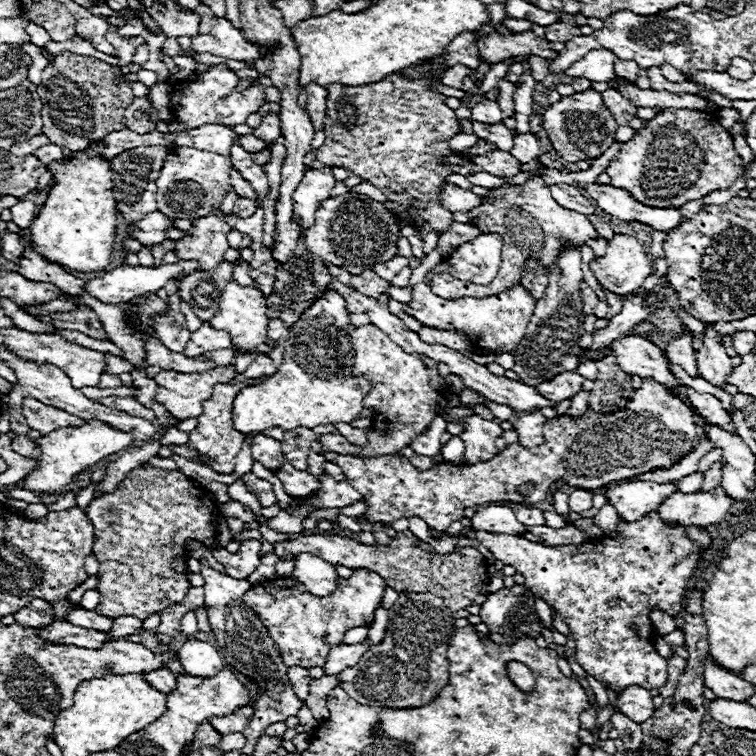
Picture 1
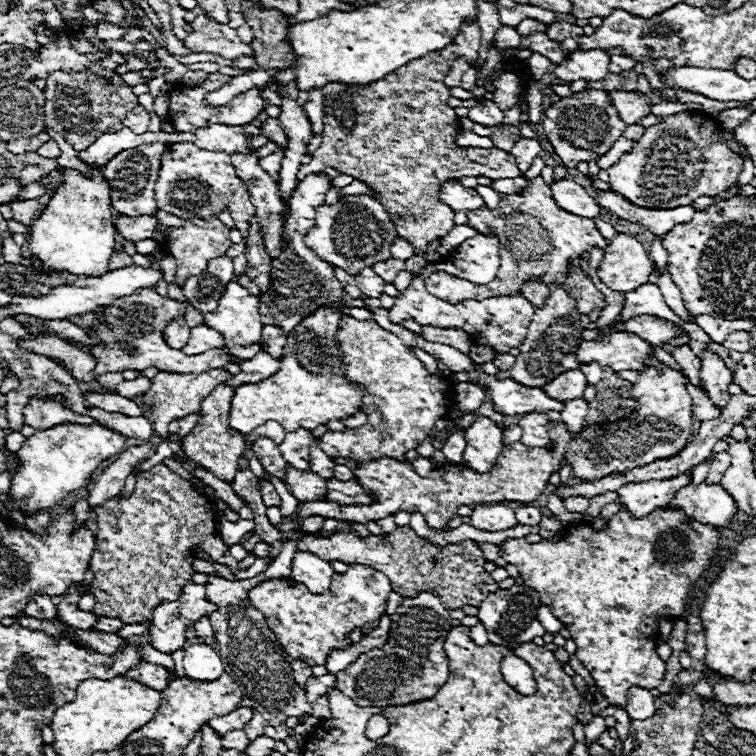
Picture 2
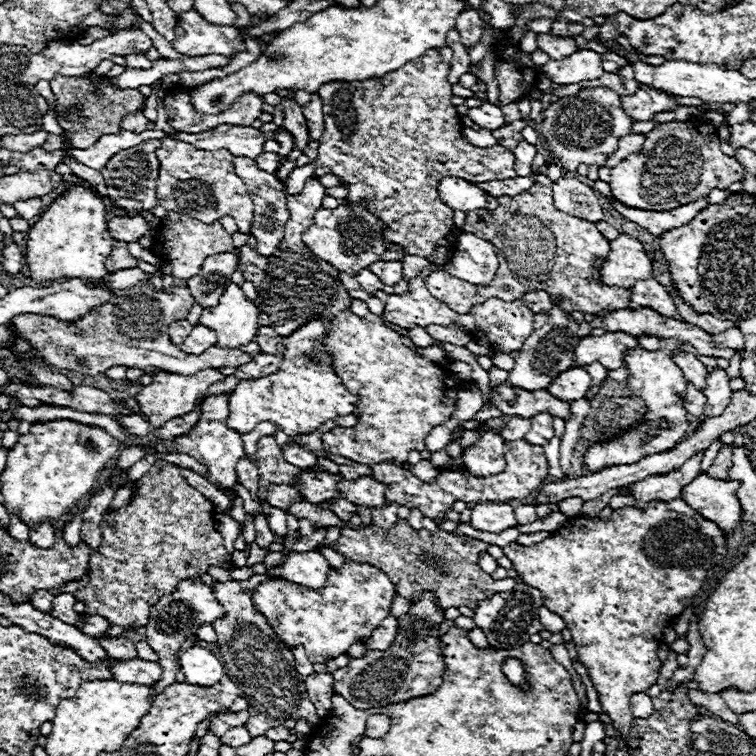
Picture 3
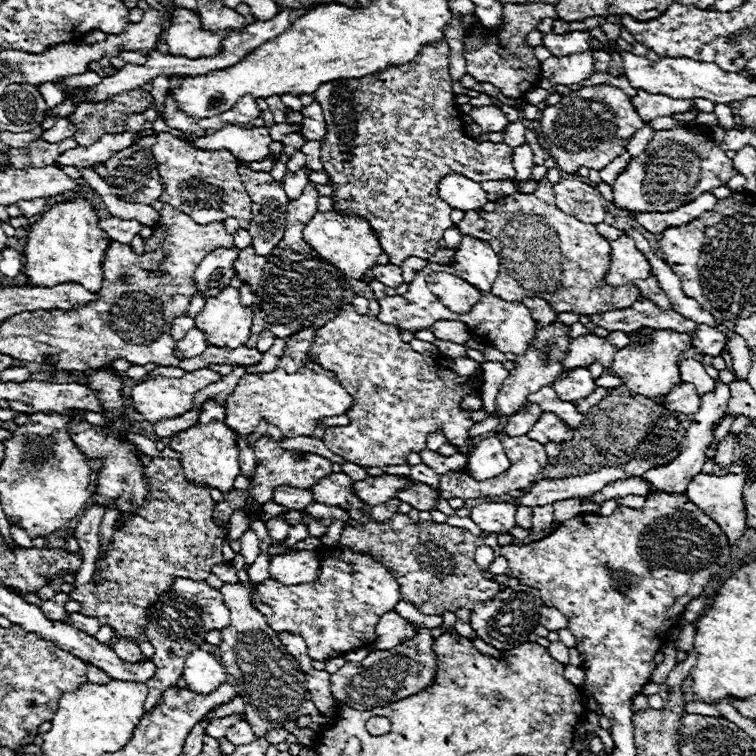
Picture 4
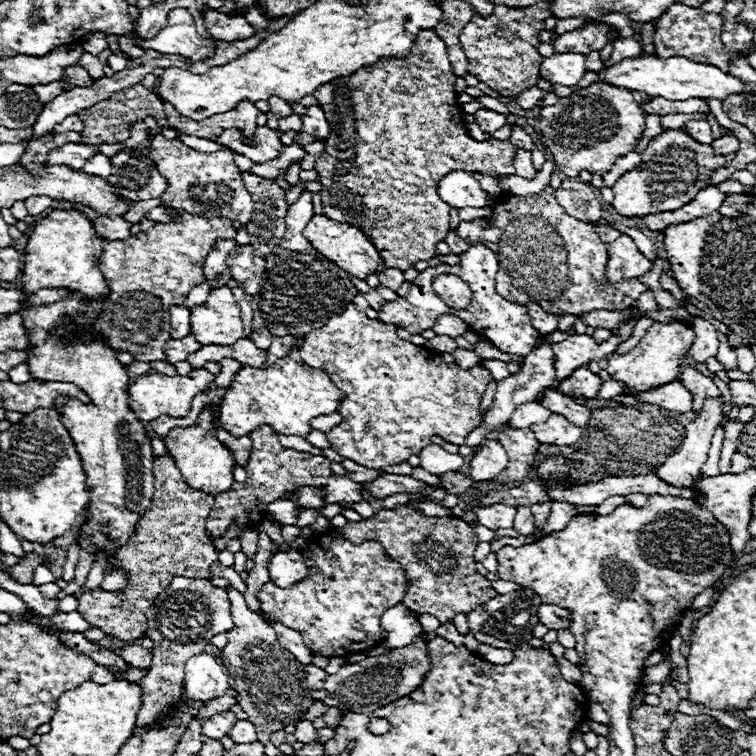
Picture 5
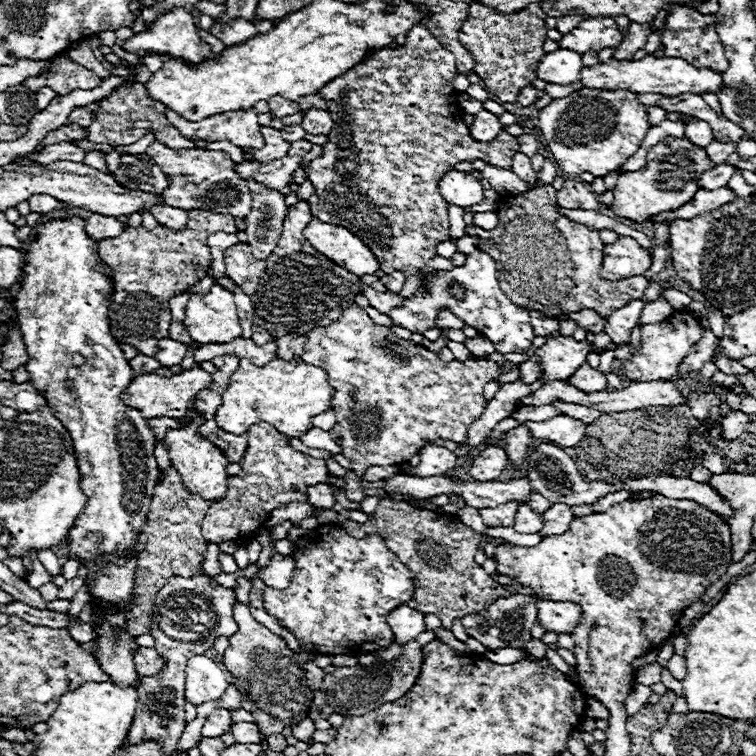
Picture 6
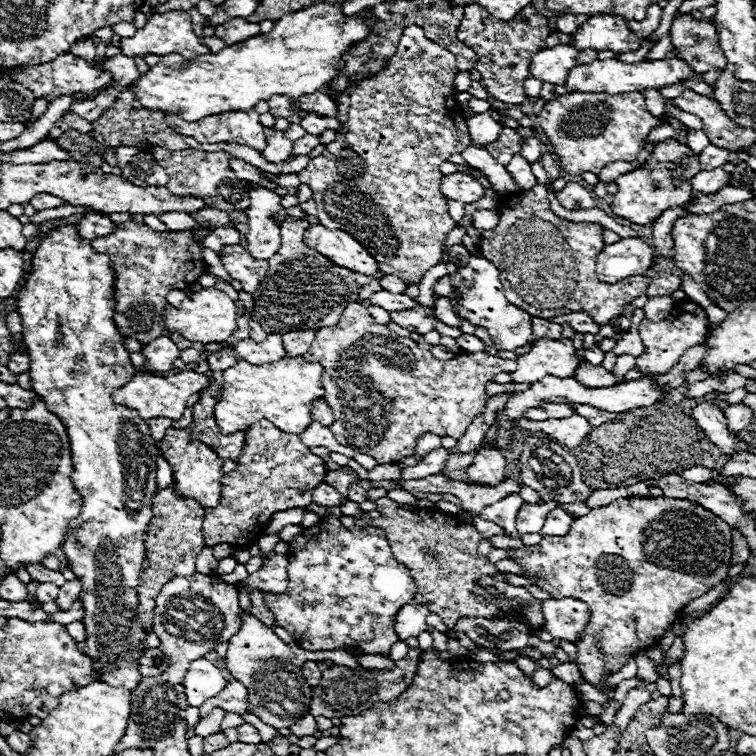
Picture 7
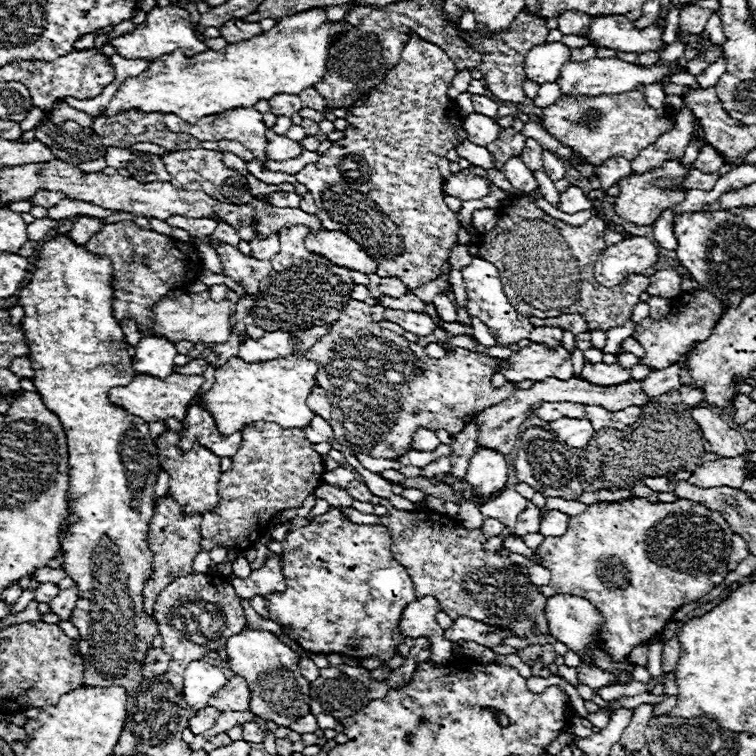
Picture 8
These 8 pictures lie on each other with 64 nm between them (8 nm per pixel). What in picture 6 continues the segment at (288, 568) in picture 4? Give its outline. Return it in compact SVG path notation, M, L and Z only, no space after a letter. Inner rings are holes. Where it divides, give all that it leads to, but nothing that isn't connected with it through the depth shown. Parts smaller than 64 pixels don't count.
M274 554L264 570L260 570L256 576L270 588L276 590L286 590L294 574L294 558L292 556L282 556Z

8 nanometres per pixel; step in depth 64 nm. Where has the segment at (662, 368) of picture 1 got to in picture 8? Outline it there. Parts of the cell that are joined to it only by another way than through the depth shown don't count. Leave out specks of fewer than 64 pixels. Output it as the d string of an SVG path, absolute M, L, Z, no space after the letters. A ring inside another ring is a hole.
M530 342L518 352L512 352L506 362L510 366L498 368L498 374L514 384L522 380L546 380L550 376L560 380L572 378L572 360L564 348L548 350L544 344Z

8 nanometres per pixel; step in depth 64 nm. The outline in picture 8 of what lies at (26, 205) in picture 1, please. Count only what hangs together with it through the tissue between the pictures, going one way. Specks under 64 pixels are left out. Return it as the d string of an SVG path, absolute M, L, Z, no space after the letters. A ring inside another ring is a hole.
M38 190L34 194L34 204L36 206L44 206L44 208L52 208L56 206L60 200L64 200L66 196L62 192L48 192L48 190Z

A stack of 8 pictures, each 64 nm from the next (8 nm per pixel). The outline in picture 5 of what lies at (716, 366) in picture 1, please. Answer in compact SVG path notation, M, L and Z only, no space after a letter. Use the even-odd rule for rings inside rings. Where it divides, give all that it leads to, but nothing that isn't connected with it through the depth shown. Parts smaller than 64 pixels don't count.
M722 398L704 400L702 412L696 416L694 422L688 424L686 438L682 440L676 454L672 454L666 460L666 464L656 468L654 474L676 486L692 484L708 458L710 440L714 428L720 422L720 414L722 414Z

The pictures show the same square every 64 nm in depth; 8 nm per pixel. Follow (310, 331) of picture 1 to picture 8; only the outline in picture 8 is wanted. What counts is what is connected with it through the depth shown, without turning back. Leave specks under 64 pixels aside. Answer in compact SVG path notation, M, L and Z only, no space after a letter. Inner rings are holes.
M301 351L266 362L244 362L242 358L234 356L216 368L216 380L212 388L200 394L196 404L212 414L222 434L232 434L258 420L276 422L282 428L306 428L314 416L306 406L306 398L316 384L316 370L316 362L306 360Z

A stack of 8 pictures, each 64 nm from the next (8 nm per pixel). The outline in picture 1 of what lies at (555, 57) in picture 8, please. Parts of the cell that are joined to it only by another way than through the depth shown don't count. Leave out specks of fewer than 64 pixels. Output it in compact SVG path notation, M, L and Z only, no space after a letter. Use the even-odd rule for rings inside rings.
M604 48L592 50L580 60L576 60L568 70L564 70L564 74L572 78L588 78L590 82L606 82L616 76L612 72L614 58L616 56L610 50L604 50Z

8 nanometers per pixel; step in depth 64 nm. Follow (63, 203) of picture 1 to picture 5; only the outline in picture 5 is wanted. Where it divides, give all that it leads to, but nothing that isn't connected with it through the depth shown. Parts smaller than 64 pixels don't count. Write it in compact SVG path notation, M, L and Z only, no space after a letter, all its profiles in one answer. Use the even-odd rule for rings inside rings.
M54 210L48 218L40 220L34 224L30 240L26 244L26 254L24 254L24 272L22 272L22 290L24 294L32 294L40 288L66 288L70 290L68 298L62 298L58 302L50 302L44 306L24 306L20 310L24 318L24 328L28 334L28 340L32 342L32 350L28 354L28 370L34 380L42 382L74 382L86 396L90 398L88 404L80 402L78 398L56 398L56 410L60 414L60 420L64 428L68 428L76 452L80 452L82 468L86 474L86 488L90 490L90 504L86 508L86 520L80 526L86 534L92 536L94 540L94 550L106 550L106 574L100 584L102 590L106 592L122 592L128 582L128 574L122 568L116 568L116 560L112 560L112 554L128 544L132 532L136 530L138 520L144 516L144 512L152 504L152 494L154 494L154 454L152 454L152 444L150 436L146 434L142 422L138 420L136 412L128 408L126 402L126 388L128 388L128 368L118 360L118 352L108 346L102 334L92 332L92 324L98 320L104 300L108 296L108 284L104 274L98 268L100 260L100 248L102 248L102 238L96 238L96 232L92 230L90 220L76 212L76 210ZM100 526L108 528L108 536L100 532Z

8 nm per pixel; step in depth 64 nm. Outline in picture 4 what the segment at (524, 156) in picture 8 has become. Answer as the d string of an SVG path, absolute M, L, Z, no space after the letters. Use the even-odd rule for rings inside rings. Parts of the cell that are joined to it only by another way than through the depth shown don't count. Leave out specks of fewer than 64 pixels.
M512 122L512 124L508 124L508 128L504 130L504 134L506 134L506 138L504 138L504 144L508 144L508 146L512 146L512 148L516 148L516 146L520 146L520 144L526 144L526 128L524 128L524 124L522 122Z

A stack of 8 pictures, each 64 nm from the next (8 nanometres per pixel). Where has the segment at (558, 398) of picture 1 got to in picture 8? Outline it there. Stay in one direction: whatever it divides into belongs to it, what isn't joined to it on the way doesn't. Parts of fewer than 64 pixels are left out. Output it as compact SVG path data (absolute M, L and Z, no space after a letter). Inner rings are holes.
M618 360L612 364L598 362L598 364L584 364L582 380L596 386L616 386L616 384L624 384L632 380L632 374Z

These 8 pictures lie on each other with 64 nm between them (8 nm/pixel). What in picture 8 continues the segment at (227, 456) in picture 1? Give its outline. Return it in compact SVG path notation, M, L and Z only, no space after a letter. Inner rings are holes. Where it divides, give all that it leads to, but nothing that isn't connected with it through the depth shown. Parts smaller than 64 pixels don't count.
M166 430L162 436L156 438L158 460L160 466L170 474L170 490L168 496L176 500L186 514L204 514L218 506L218 476L220 476L220 458L216 458L208 448L194 444L190 452L178 450L180 434Z

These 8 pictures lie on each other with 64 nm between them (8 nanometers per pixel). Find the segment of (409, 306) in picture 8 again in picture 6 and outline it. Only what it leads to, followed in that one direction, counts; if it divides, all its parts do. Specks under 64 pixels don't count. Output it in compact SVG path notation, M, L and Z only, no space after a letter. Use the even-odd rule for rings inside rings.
M359 280L358 284L360 284L361 293L370 300L370 306L374 306L376 310L380 310L380 312L384 312L384 314L388 314L390 310L394 310L394 308L398 308L398 306L402 306L402 304L404 304L404 298L402 298L402 296L398 296L398 294L376 292L376 290L372 290L370 286L362 284Z

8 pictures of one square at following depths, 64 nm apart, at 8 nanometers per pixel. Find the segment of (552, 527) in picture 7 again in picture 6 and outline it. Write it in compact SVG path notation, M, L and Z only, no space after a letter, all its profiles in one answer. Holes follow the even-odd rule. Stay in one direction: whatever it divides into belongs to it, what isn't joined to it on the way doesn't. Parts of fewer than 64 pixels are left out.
M552 504L544 512L544 526L540 530L540 536L552 536L552 534L564 534L574 520L570 506L566 504Z

